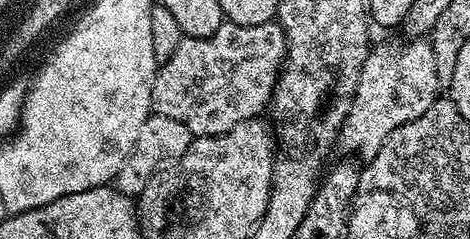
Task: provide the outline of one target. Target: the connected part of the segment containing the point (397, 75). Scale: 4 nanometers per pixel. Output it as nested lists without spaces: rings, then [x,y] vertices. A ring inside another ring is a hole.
[[[423,36],[407,41],[411,42],[368,49],[349,116],[345,116],[345,124],[341,124],[337,139],[338,149],[348,150],[348,155],[360,154],[363,160],[377,156],[381,144],[385,144],[394,130],[401,128],[401,124],[409,124],[409,120],[417,120],[417,116],[440,97],[441,79],[437,76],[430,41]]]

